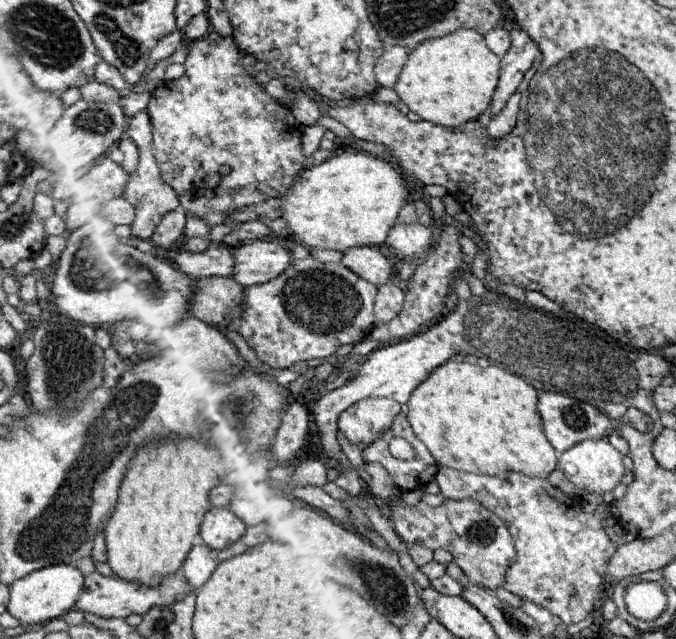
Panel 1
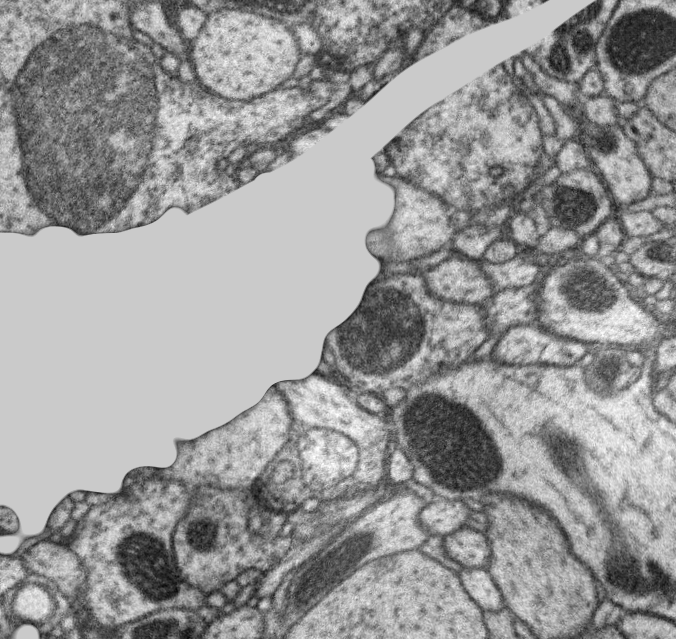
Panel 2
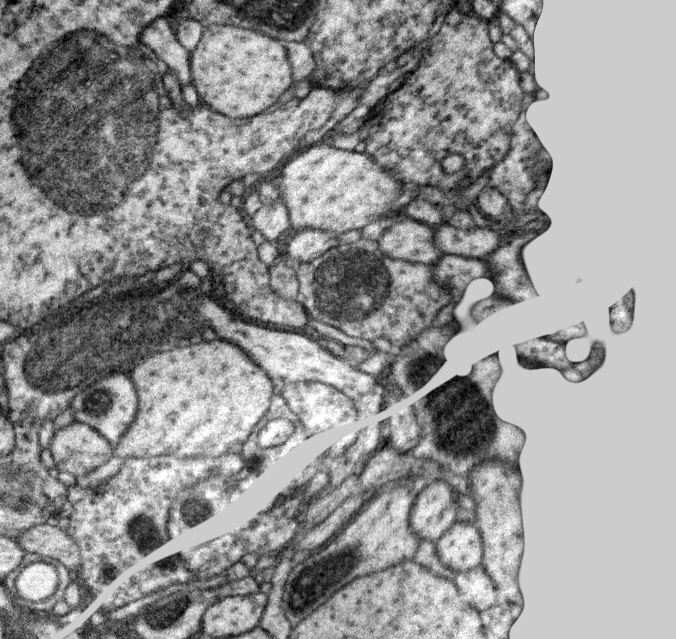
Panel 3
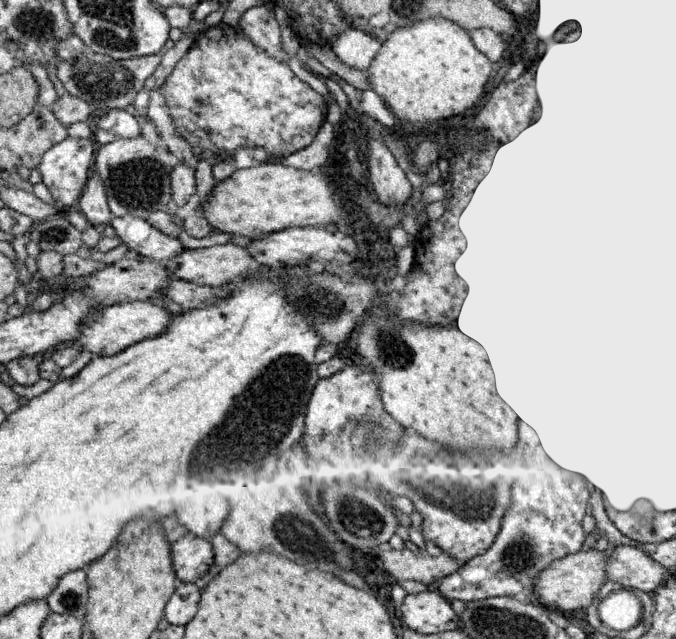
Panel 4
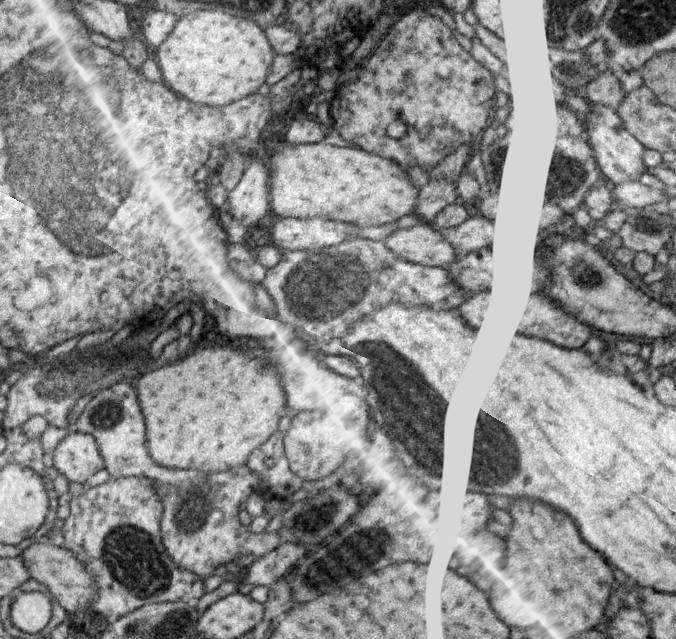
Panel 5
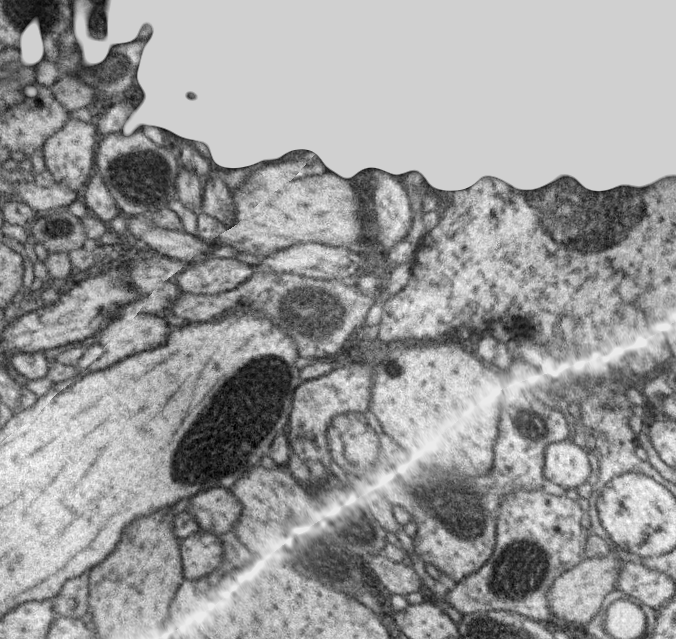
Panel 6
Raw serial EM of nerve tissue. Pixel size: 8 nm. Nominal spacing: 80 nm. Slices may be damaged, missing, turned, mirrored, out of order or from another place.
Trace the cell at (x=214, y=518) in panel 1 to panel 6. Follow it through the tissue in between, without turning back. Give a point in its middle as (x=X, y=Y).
(x=201, y=551)

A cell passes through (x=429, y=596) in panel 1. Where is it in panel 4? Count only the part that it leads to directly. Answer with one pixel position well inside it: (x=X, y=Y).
(x=428, y=613)

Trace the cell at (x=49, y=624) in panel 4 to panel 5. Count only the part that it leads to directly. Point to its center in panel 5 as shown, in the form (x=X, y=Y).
(x=629, y=627)

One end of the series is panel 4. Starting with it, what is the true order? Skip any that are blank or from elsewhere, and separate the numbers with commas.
4, 6, 5, 2, 3, 1

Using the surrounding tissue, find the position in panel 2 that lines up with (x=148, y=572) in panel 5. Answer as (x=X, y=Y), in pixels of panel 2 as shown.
(x=158, y=580)

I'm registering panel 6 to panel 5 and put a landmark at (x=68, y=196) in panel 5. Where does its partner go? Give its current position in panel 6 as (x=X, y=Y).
(x=587, y=198)

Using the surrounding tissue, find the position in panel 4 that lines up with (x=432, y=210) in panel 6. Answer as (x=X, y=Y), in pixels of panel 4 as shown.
(x=432, y=200)

